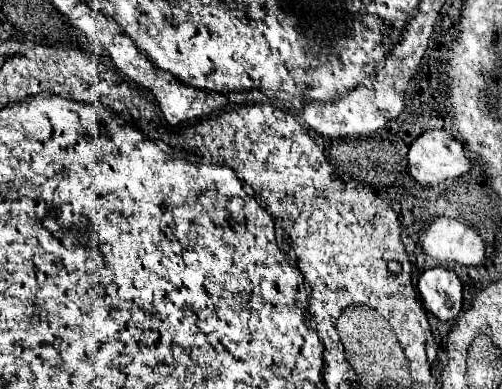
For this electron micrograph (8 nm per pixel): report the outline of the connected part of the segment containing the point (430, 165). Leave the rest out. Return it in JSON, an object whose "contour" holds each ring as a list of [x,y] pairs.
{"contour":[[[427,130],[423,132],[417,140],[413,140],[413,144],[409,146],[409,162],[407,162],[407,170],[409,170],[409,176],[421,184],[421,186],[437,186],[449,178],[457,178],[465,172],[469,172],[471,168],[471,162],[465,154],[465,148],[463,144],[449,136],[445,130]]]}

